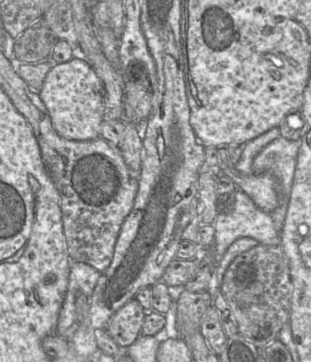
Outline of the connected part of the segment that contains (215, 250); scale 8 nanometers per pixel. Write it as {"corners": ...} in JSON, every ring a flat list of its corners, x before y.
{"corners":[[240,189,236,191,232,210,218,214,213,226,214,241,210,248,202,249,206,261,212,265,220,262,228,247,241,237,250,237,266,245,281,243,281,235,274,225,272,215,259,209]]}

